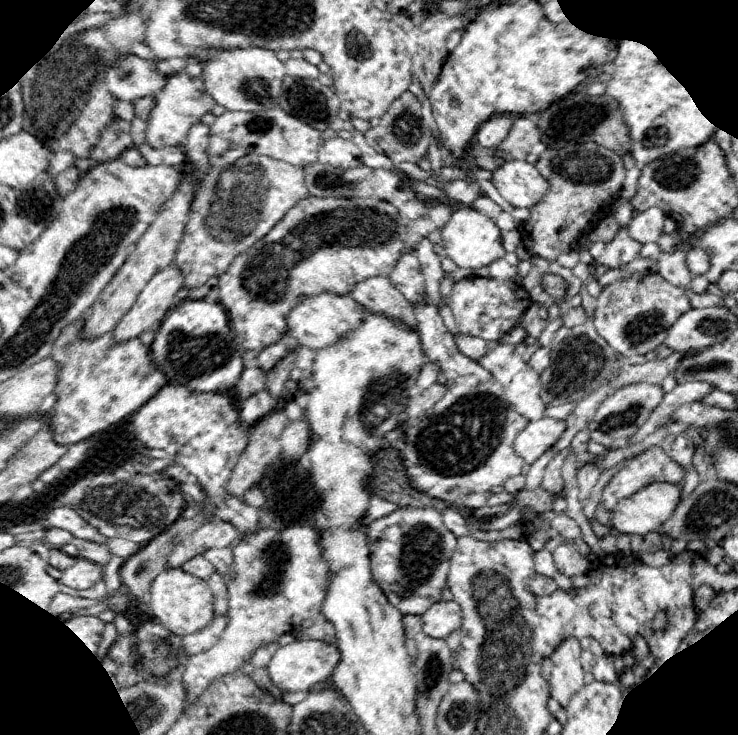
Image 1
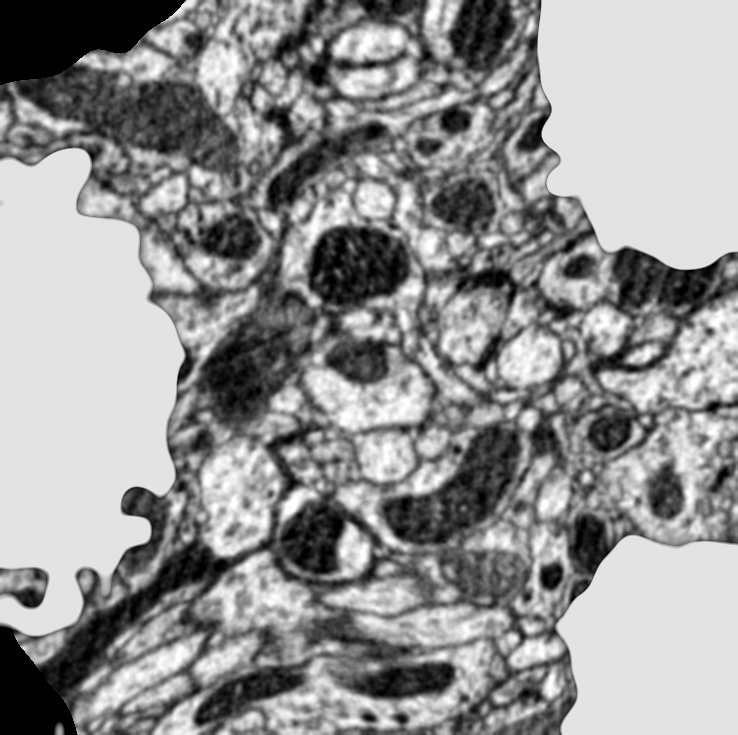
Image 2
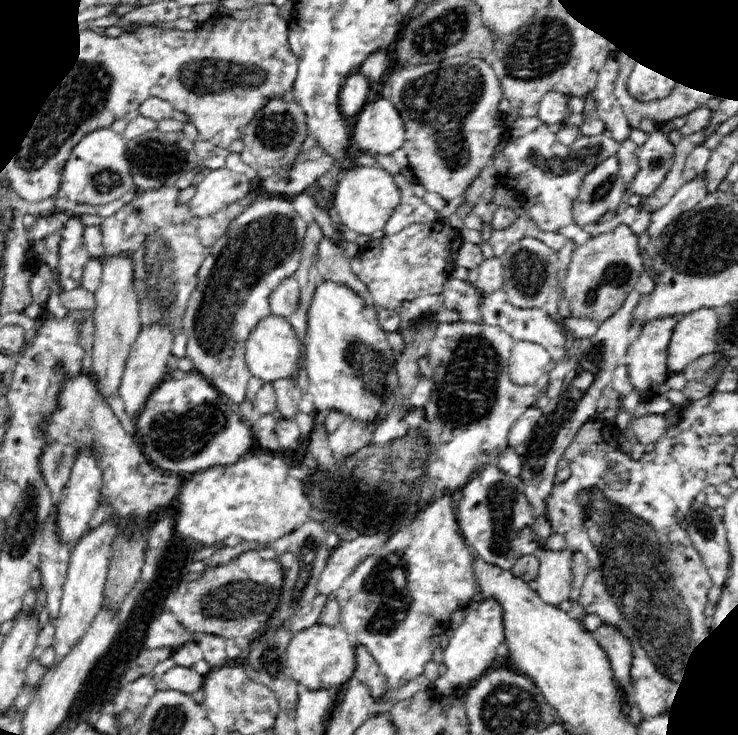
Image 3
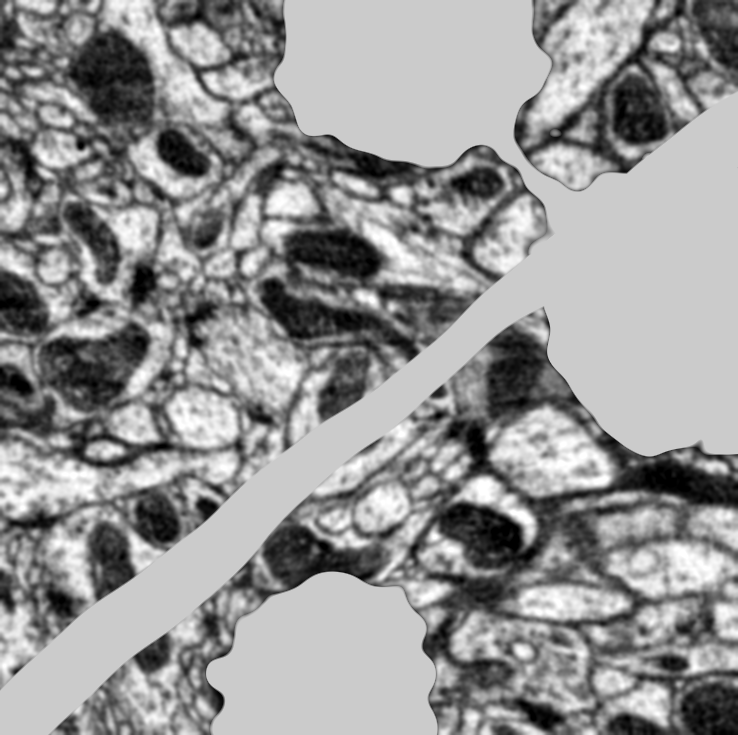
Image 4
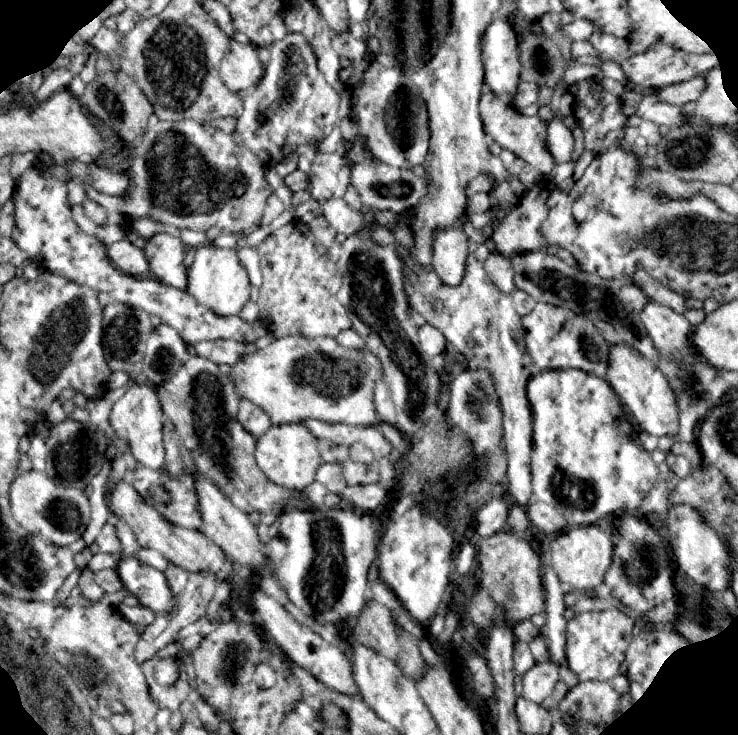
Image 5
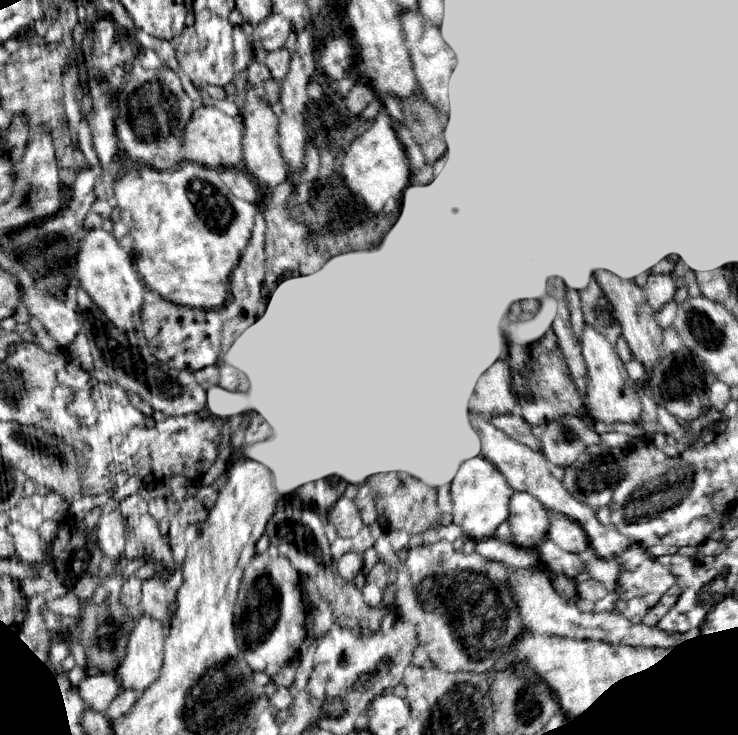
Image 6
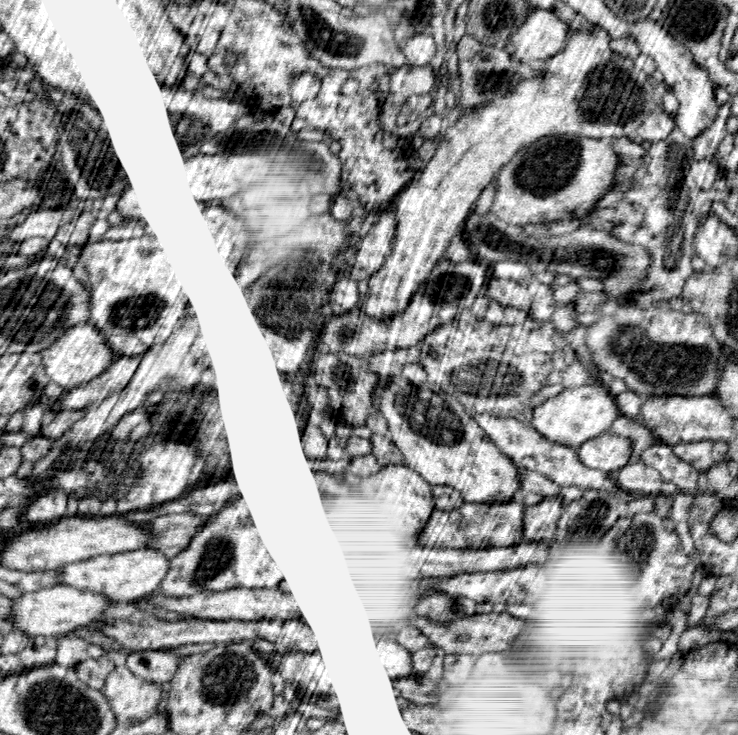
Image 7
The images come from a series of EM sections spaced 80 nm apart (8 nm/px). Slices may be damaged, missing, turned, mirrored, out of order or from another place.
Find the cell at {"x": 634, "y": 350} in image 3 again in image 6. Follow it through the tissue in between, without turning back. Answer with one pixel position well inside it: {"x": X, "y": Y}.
{"x": 143, "y": 538}

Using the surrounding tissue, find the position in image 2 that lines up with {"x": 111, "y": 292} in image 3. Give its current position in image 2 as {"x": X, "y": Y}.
{"x": 492, "y": 623}

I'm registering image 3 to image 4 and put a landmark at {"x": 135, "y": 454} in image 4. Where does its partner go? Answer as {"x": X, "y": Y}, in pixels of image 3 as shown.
{"x": 343, "y": 126}

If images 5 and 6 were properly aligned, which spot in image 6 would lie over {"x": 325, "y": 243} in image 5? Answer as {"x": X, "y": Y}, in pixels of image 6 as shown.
{"x": 367, "y": 495}

